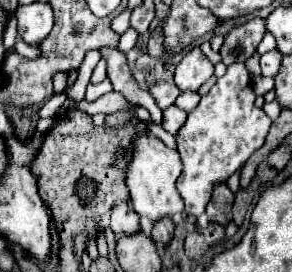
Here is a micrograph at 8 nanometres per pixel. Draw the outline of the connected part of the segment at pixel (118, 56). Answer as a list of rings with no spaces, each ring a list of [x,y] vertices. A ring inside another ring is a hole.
[[[101,48],[101,56],[107,60],[107,76],[113,82],[113,90],[121,92],[127,100],[135,100],[135,104],[145,106],[151,114],[151,120],[159,122],[161,120],[161,110],[153,102],[153,96],[147,90],[139,88],[139,84],[135,82],[133,74],[127,66],[125,54],[119,52],[117,48]]]

